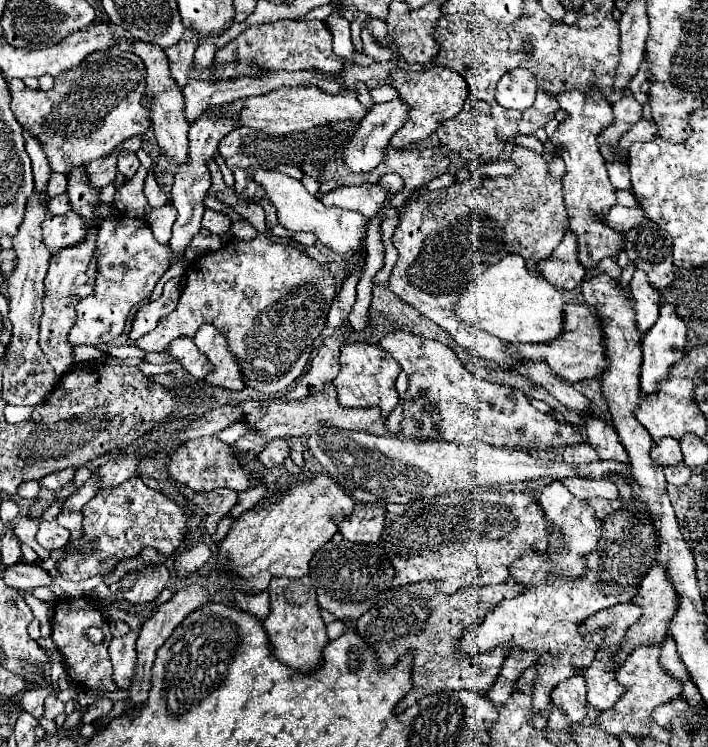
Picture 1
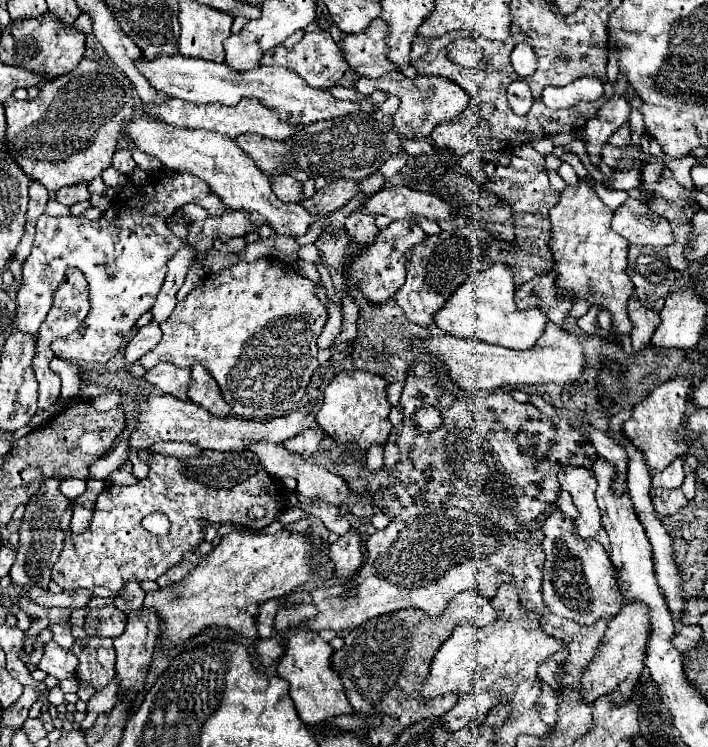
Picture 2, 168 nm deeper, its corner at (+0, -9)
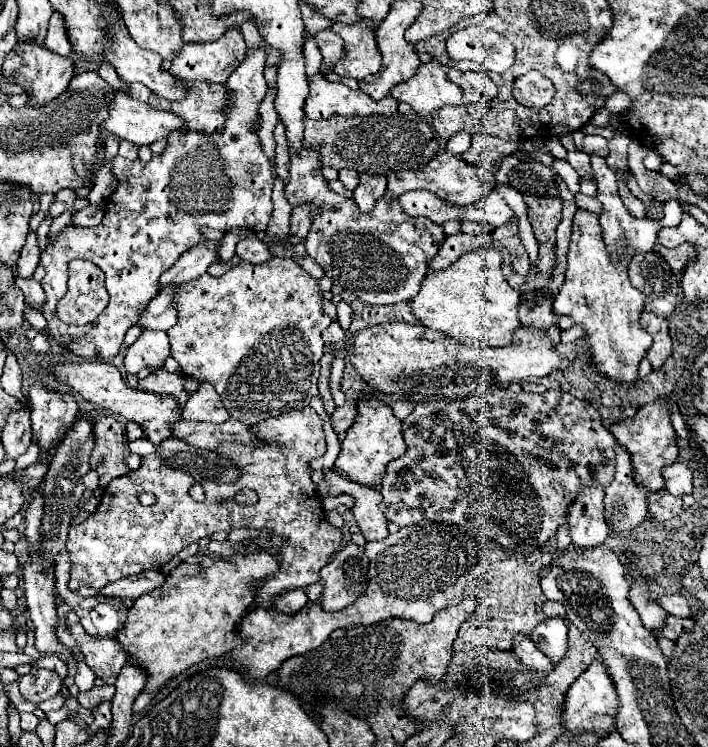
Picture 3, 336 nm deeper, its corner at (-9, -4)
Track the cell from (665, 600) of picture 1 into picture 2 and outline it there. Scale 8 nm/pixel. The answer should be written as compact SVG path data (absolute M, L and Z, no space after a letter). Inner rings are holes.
M639 600L623 604L619 614L613 616L607 626L599 654L587 666L587 672L583 672L583 698L595 700L601 694L611 694L615 702L631 698L633 688L639 682L645 666L643 662L647 656L649 638L651 638L651 610L647 608L647 604L641 604Z

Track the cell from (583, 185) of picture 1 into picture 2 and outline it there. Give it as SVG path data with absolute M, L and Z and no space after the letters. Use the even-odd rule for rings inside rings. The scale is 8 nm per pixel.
M579 178L577 186L567 184L559 202L549 210L551 248L561 294L583 298L593 292L591 304L599 304L613 314L613 334L621 336L631 330L627 300L633 294L633 284L625 272L629 242L611 228L611 218L613 210L601 202L589 178Z

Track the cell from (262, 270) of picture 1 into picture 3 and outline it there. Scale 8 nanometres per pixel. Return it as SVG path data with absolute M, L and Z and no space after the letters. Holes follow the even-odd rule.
M274 257L268 263L258 263L258 265L240 261L236 267L228 269L220 277L212 277L212 275L204 273L202 277L194 279L192 283L184 283L184 287L178 287L174 299L176 299L178 323L168 331L172 357L180 363L182 371L188 377L194 377L198 381L208 381L208 383L214 385L216 393L220 395L220 399L222 399L222 403L224 403L224 407L226 407L226 411L230 413L232 419L238 419L244 425L256 425L258 421L264 421L264 419L270 419L270 417L276 417L276 415L284 415L284 413L290 413L290 411L300 411L310 403L312 397L320 395L320 391L318 391L318 375L320 375L318 359L322 357L322 347L324 347L324 341L322 341L320 333L332 323L332 319L326 317L320 311L322 289L318 287L318 281L312 279L294 259L290 259L290 257Z

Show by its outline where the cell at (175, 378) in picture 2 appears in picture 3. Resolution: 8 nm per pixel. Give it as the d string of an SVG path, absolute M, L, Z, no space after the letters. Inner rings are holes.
M160 369L160 371L150 373L142 381L138 381L136 389L146 391L146 393L156 393L156 395L174 395L178 405L186 405L188 393L184 393L182 389L184 379L186 377L182 373L168 373L166 369Z

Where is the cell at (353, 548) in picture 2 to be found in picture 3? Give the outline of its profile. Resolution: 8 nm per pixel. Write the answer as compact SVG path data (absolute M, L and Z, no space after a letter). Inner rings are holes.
M348 543L338 555L332 557L332 561L320 571L320 581L324 585L322 591L322 609L324 611L342 611L350 607L360 595L364 595L368 587L368 557L364 549L356 547L354 543Z

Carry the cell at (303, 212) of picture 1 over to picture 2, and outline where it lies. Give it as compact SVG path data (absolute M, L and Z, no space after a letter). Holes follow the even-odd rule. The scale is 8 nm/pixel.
M149 116L133 118L127 124L127 134L135 142L135 146L157 158L167 170L175 172L191 172L203 182L211 186L211 190L223 200L227 208L243 208L249 212L259 212L267 218L269 226L283 236L299 238L309 232L309 228L319 220L319 216L311 214L307 208L303 208L301 202L283 202L275 196L271 188L269 176L265 176L251 158L245 156L245 152L235 144L235 140L203 132L203 130L187 130L187 128L175 128L171 124L157 122Z

